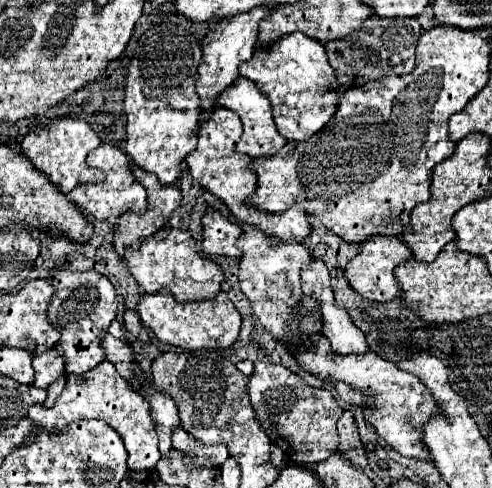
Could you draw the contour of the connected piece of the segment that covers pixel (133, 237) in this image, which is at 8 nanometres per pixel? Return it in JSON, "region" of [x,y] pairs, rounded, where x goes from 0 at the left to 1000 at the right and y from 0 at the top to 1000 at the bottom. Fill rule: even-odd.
{"region":[[[264,332],[264,348],[276,361],[276,369],[301,389],[301,430],[297,439],[248,439],[244,455],[232,471],[232,508],[248,525],[256,500],[285,500],[289,488],[309,484],[321,475],[350,443],[350,434],[362,426],[370,402],[358,377],[333,381],[321,373],[321,365],[289,344],[280,344],[272,332]]]}

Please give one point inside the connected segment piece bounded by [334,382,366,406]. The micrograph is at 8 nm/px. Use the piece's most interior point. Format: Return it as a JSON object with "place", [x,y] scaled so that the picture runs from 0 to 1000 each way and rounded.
{"place":[703,807]}

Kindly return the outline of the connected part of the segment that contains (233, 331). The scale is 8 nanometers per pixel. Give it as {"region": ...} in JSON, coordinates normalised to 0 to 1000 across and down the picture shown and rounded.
{"region":[[[447,598],[431,615],[411,619],[358,619],[346,602],[293,602],[280,619],[280,643],[289,652],[289,664],[301,668],[325,701],[362,709],[370,717],[463,713],[480,701],[488,680],[484,635],[455,598]]]}

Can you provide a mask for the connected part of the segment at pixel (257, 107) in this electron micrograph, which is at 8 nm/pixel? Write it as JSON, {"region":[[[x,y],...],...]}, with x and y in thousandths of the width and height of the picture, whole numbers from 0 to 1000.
{"region":[[[484,156],[472,176],[463,176],[459,184],[451,184],[451,193],[443,193],[439,201],[443,217],[455,217],[472,230],[480,230],[496,254],[496,279],[488,283],[488,291],[480,295],[480,307],[508,320],[508,324],[533,324],[533,320],[553,320],[557,303],[573,303],[581,295],[581,283],[565,275],[561,254],[553,246],[553,225],[549,225],[549,205],[520,180],[516,168],[508,168],[496,156]]]}

